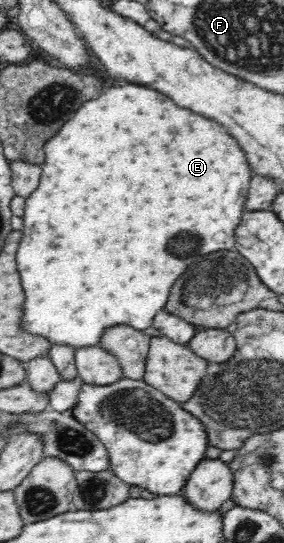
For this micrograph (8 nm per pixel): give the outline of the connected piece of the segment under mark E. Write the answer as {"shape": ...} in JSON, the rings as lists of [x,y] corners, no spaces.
{"shape":[[[116,84],[105,90],[105,94],[99,96],[97,100],[84,102],[77,116],[73,116],[69,124],[62,126],[61,130],[45,143],[44,153],[45,160],[40,165],[41,184],[38,184],[39,188],[35,192],[29,194],[25,202],[23,238],[17,250],[17,270],[21,274],[21,284],[27,296],[23,304],[25,310],[23,310],[21,326],[25,328],[25,332],[49,340],[51,347],[65,345],[77,350],[97,346],[100,344],[101,335],[108,328],[119,325],[129,325],[144,331],[152,326],[154,316],[165,308],[171,286],[187,270],[187,266],[197,260],[195,256],[217,250],[234,249],[233,230],[241,222],[251,182],[249,162],[243,150],[239,148],[237,140],[231,138],[223,126],[219,126],[213,120],[201,118],[199,114],[187,108],[181,110],[177,104],[173,104],[173,99],[169,100],[161,92],[136,84]]]}

